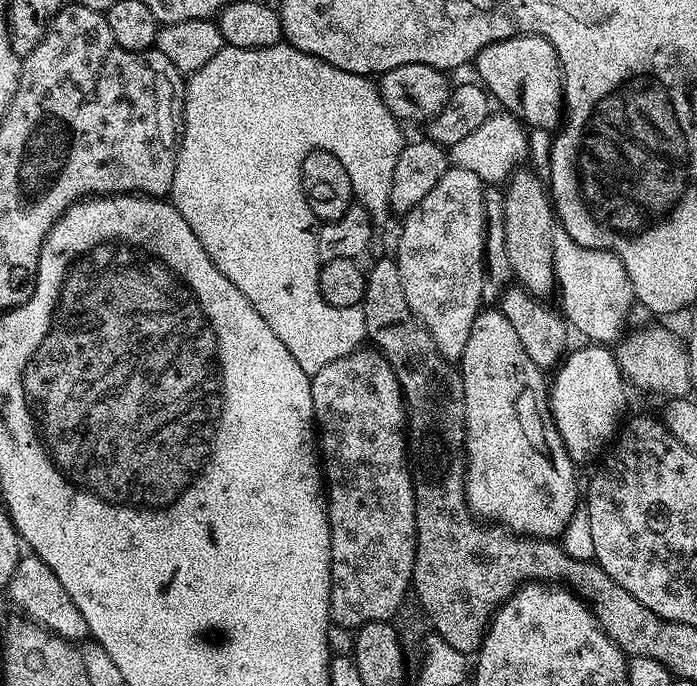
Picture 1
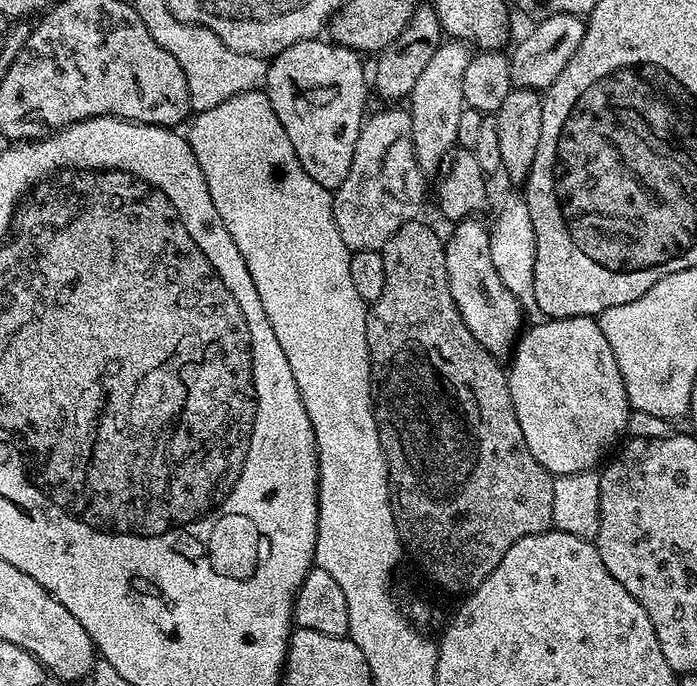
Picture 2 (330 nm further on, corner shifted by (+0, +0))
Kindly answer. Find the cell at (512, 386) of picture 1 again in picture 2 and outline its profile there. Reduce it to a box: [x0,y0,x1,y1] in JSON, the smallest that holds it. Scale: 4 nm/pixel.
[444,218,522,358]

